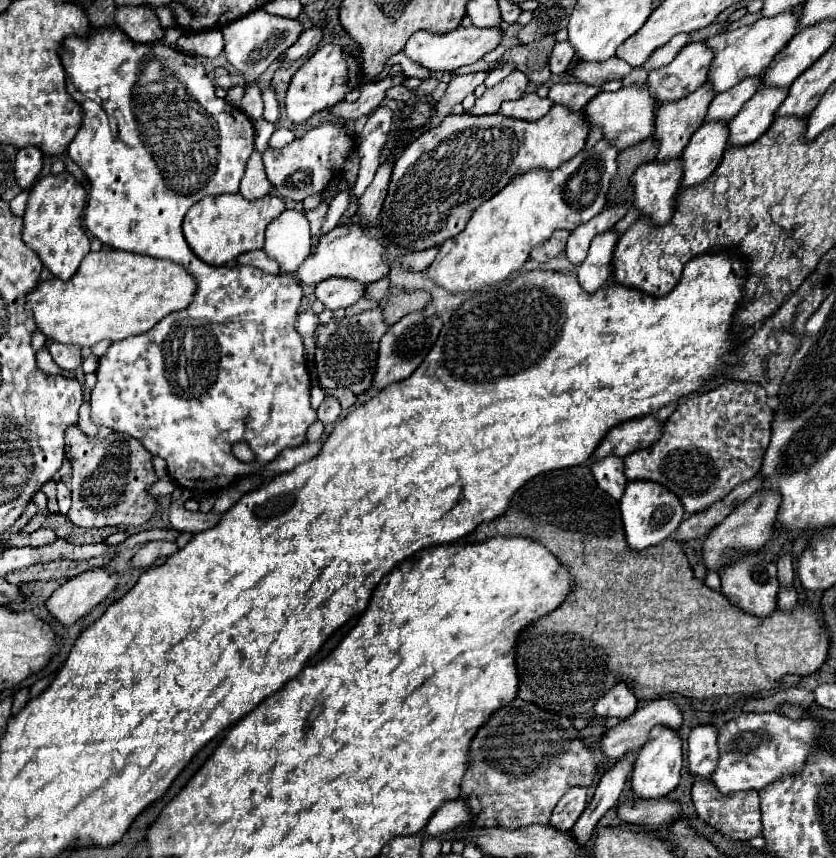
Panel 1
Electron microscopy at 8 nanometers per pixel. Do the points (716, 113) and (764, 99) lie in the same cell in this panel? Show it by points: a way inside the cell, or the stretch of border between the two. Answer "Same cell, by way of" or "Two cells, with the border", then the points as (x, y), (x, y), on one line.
Two cells, with the border (727, 123), (729, 123), (729, 120), (731, 120), (731, 118), (734, 118), (739, 113), (739, 110), (741, 110), (741, 108), (758, 92), (758, 88)

